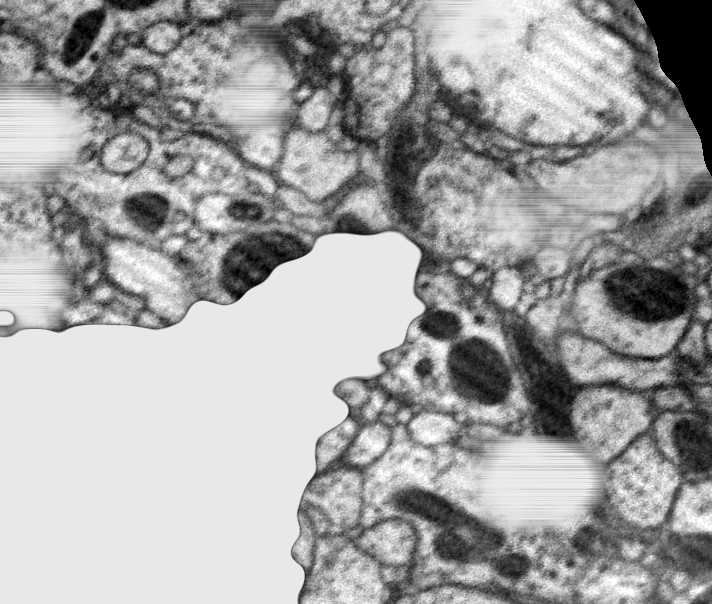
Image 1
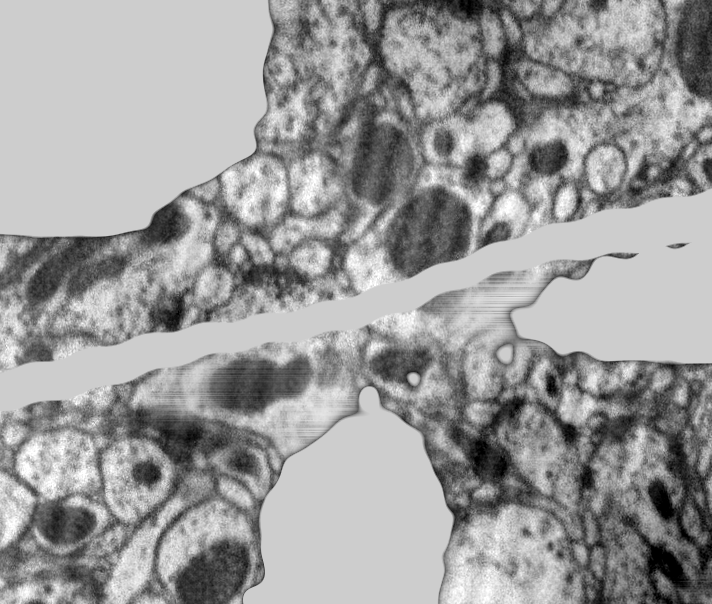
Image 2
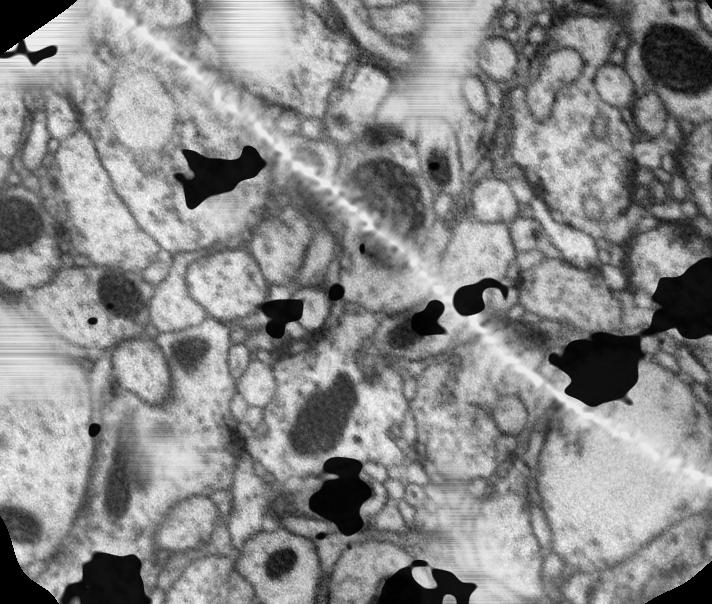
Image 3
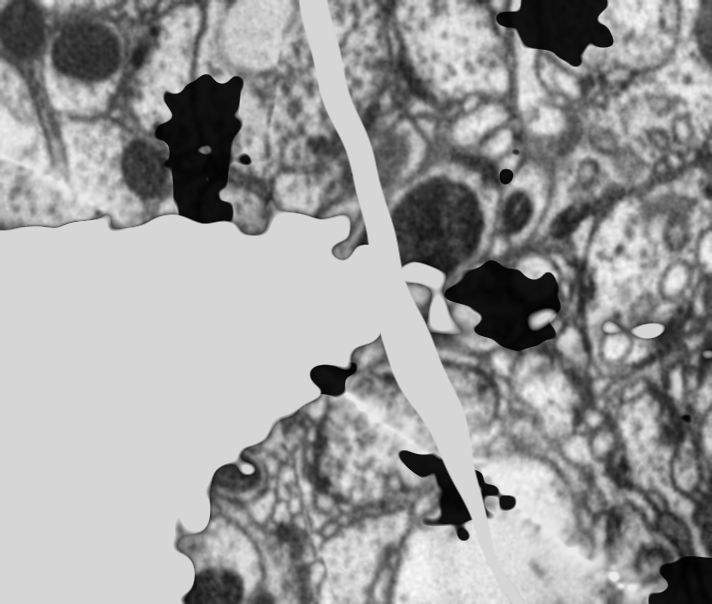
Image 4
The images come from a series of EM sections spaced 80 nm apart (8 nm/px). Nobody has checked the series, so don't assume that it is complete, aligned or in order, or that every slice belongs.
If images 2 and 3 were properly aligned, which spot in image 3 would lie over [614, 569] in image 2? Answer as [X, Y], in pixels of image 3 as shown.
[696, 358]

